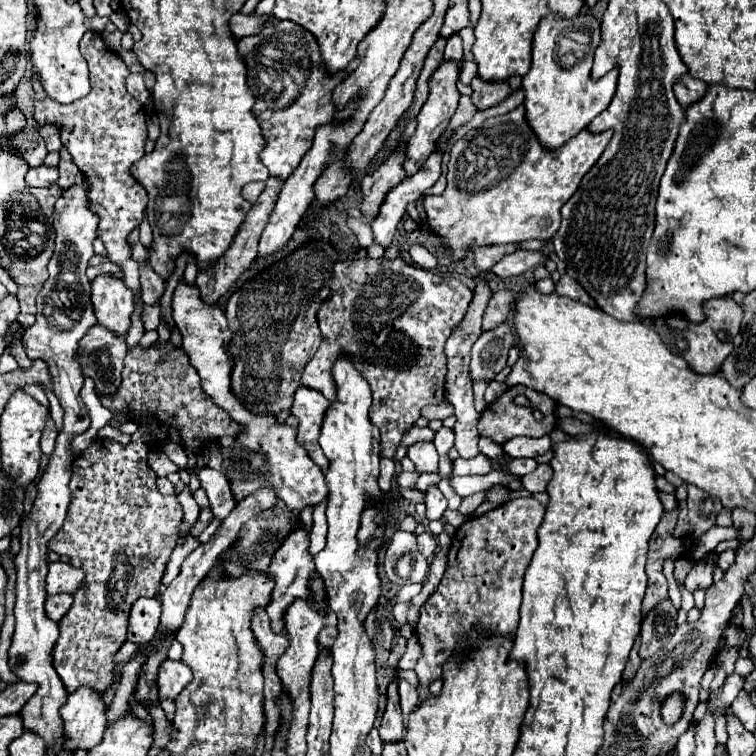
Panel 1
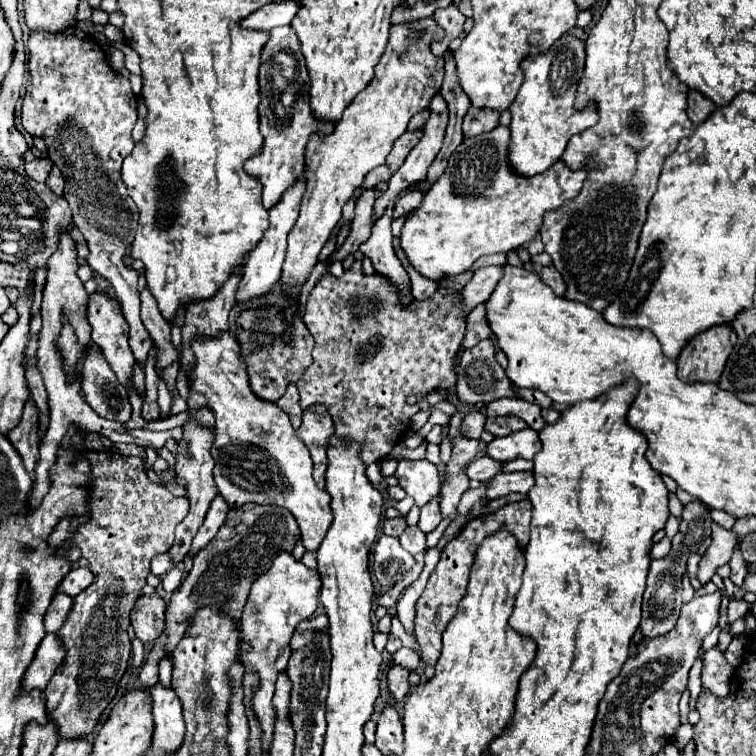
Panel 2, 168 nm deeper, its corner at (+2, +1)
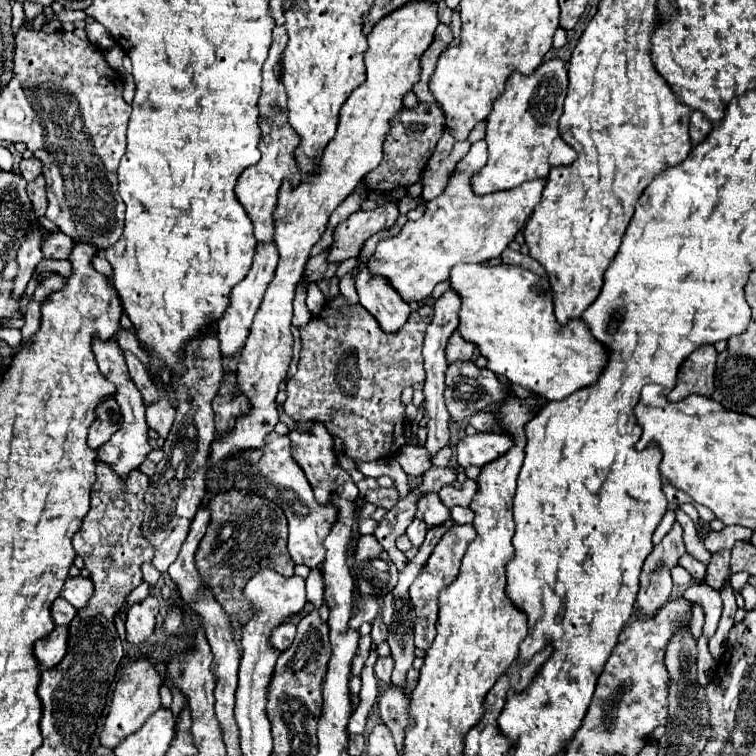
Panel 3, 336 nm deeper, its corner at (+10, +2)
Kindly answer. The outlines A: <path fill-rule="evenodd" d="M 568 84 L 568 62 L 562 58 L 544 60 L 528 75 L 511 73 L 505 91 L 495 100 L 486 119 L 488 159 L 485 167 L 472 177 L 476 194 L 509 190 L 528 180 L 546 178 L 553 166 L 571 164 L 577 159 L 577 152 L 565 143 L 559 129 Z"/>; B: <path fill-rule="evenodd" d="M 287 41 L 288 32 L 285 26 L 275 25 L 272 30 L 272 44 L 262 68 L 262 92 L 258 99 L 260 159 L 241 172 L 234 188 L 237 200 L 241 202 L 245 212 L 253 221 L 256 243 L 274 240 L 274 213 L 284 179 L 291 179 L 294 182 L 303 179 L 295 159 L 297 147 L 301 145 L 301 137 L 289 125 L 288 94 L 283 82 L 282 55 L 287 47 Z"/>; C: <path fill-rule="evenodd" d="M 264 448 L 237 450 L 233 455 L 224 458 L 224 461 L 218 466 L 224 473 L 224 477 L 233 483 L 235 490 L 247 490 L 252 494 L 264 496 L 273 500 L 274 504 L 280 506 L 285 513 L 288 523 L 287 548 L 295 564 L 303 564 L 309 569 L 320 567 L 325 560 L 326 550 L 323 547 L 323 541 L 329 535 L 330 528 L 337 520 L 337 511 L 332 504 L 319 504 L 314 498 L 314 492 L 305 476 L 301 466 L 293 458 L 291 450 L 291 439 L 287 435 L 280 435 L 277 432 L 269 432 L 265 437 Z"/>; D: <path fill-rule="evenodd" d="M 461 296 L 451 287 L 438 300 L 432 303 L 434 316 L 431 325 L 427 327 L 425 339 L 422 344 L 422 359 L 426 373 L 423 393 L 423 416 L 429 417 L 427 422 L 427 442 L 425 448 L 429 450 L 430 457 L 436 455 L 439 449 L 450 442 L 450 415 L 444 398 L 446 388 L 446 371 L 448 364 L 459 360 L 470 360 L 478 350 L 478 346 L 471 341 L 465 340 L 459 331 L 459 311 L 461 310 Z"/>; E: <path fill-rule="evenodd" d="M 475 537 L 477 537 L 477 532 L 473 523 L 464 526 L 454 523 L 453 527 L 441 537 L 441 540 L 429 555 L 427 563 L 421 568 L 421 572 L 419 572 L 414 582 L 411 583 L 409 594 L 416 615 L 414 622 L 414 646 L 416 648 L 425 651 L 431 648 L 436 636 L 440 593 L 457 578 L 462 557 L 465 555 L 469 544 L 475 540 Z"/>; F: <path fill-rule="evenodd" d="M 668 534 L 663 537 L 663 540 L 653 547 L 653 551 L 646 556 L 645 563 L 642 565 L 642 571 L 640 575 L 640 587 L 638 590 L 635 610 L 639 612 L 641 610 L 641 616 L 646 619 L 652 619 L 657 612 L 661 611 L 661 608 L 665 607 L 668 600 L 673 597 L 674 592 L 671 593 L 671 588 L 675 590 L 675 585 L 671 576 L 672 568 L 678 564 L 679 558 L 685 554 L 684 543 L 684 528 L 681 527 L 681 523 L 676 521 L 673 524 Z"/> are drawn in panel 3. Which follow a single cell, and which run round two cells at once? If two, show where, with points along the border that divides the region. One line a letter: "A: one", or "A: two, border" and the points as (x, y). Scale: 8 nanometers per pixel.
A: one
B: one
C: one
D: two, border (457, 329), (448, 338), (445, 346), (445, 358), (448, 363)
E: one
F: one

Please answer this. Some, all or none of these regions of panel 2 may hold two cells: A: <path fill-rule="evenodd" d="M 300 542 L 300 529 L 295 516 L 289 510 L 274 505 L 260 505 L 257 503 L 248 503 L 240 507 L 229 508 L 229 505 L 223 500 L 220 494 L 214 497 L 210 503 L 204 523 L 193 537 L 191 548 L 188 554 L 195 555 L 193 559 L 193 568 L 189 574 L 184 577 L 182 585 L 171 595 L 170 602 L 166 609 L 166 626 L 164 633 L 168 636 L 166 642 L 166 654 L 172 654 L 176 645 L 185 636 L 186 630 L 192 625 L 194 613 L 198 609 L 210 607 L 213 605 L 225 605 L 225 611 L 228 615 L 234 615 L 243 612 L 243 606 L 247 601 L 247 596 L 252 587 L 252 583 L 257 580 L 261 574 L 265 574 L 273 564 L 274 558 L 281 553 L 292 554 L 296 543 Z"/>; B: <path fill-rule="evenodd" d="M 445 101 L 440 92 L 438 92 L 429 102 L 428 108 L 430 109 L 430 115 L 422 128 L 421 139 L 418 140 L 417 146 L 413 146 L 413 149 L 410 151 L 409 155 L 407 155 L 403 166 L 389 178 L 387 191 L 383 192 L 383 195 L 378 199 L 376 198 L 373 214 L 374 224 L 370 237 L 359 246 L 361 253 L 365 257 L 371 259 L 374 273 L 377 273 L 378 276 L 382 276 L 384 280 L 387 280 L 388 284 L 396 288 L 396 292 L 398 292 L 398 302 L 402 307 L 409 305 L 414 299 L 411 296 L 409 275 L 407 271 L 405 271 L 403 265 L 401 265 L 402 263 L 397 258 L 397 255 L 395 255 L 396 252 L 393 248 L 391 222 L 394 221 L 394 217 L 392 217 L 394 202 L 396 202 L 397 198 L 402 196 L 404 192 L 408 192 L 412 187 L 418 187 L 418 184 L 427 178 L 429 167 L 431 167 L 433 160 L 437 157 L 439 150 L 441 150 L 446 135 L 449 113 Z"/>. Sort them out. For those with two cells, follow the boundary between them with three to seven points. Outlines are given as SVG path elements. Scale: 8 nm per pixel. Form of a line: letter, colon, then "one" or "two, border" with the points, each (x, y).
A: two, border (229, 508), (216, 533), (195, 555)
B: two, border (393, 204), (389, 204), (381, 216), (373, 221)

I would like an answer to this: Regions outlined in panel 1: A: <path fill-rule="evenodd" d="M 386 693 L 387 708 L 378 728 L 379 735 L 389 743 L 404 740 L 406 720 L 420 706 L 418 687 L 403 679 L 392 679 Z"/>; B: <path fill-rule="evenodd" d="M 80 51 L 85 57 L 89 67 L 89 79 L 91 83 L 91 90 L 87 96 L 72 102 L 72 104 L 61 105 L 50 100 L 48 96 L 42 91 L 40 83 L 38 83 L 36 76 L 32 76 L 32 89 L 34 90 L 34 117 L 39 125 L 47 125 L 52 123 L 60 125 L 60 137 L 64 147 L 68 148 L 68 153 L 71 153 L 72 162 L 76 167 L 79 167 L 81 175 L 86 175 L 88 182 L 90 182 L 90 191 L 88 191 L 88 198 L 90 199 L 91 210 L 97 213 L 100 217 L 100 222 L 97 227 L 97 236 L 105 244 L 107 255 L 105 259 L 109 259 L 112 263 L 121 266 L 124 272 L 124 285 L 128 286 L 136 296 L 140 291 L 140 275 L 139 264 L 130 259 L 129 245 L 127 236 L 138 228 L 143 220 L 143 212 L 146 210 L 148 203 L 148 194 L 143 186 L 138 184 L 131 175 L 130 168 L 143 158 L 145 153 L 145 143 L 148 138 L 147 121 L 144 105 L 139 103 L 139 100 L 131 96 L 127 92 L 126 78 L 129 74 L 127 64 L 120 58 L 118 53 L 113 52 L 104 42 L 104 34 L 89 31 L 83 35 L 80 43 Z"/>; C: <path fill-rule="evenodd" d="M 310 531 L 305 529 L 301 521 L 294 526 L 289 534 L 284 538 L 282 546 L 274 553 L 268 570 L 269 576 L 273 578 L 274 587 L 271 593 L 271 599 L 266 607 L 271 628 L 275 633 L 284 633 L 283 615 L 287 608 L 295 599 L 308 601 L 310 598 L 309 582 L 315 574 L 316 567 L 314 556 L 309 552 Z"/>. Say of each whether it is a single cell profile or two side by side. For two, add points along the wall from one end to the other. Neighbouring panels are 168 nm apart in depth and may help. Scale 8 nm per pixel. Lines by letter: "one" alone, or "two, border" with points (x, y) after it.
A: two, border (398, 679), (399, 707), (405, 720)
B: one
C: one

